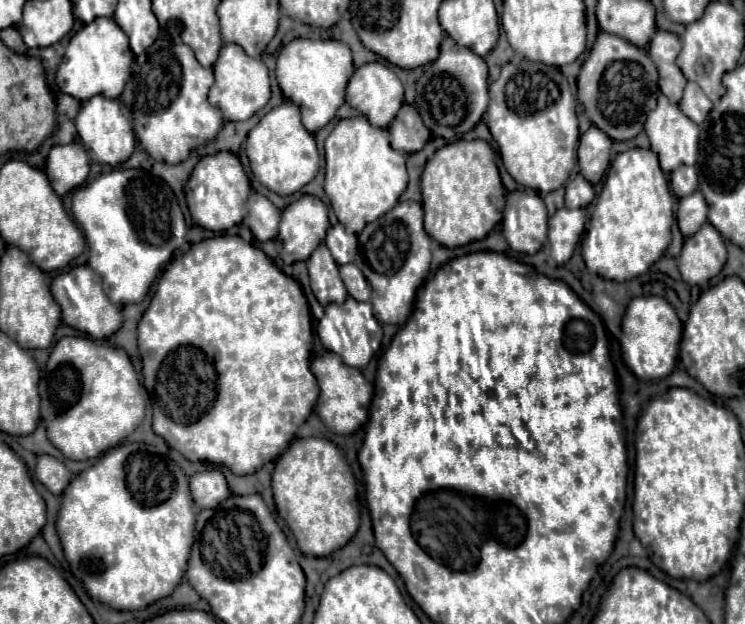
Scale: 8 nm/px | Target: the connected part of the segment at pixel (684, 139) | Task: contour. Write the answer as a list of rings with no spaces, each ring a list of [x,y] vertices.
[[[663,94],[657,98],[657,106],[653,112],[649,112],[645,120],[645,132],[651,142],[651,150],[659,156],[659,164],[663,172],[671,172],[683,164],[695,164],[697,162],[697,150],[699,150],[699,126],[689,120],[677,104],[669,102]]]

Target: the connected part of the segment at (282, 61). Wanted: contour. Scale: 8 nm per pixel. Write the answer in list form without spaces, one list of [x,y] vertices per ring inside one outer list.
[[[295,38],[277,56],[277,82],[287,100],[301,108],[303,126],[313,134],[331,122],[337,108],[345,102],[345,88],[353,74],[351,48],[339,40]]]

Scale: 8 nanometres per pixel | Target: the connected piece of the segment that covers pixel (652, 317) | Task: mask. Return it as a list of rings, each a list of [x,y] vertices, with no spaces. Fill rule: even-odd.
[[[661,296],[633,298],[623,316],[622,335],[620,337],[623,360],[631,368],[631,372],[649,382],[657,382],[669,376],[675,369],[675,360],[682,339],[683,323],[671,304]]]

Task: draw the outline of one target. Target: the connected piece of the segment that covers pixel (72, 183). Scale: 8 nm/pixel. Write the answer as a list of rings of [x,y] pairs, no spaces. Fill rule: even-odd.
[[[79,142],[53,146],[47,156],[45,172],[59,196],[67,194],[73,188],[79,188],[89,174],[89,156],[85,152],[85,146]]]

